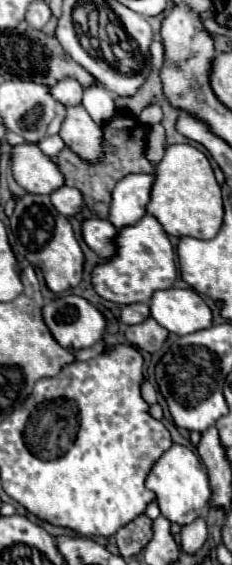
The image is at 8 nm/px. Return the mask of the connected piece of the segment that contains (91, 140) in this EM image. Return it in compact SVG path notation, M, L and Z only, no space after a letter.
M65 106L65 120L61 124L59 136L63 142L77 152L87 162L97 162L101 156L101 126L93 122L93 118L87 114L87 110L77 106Z

